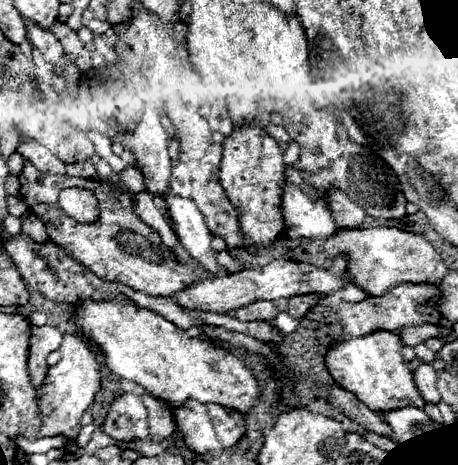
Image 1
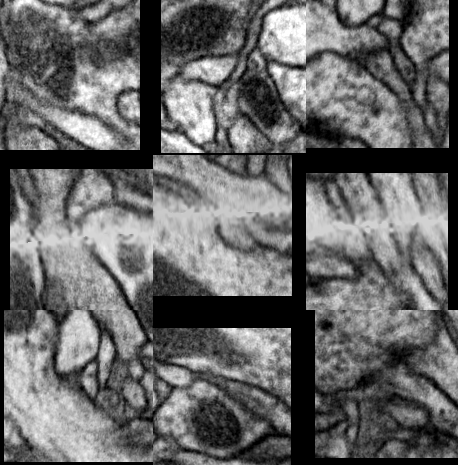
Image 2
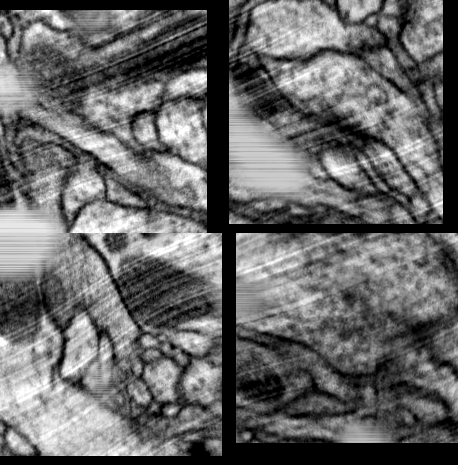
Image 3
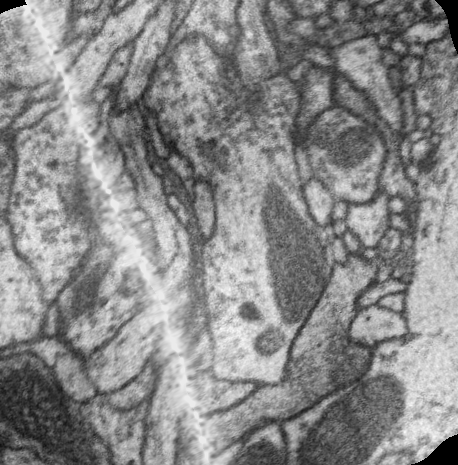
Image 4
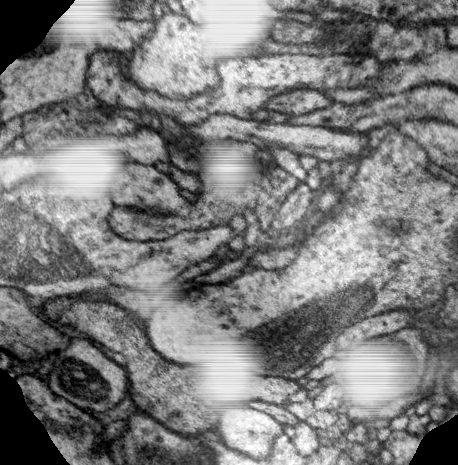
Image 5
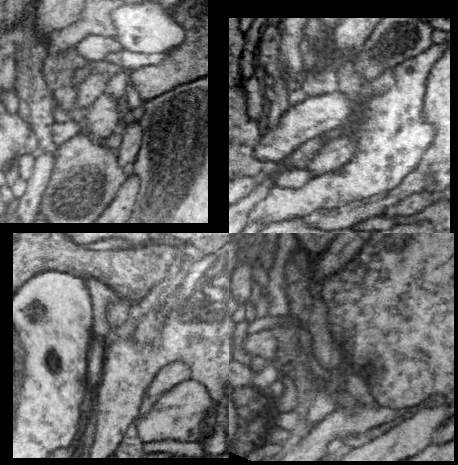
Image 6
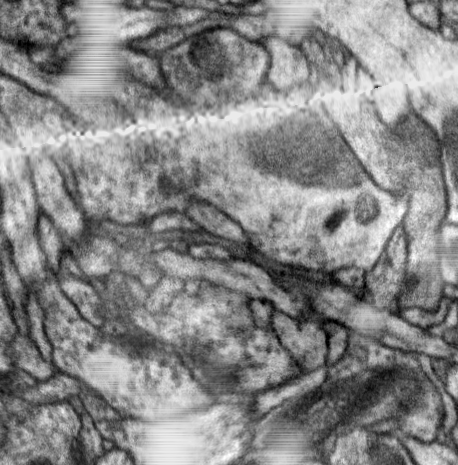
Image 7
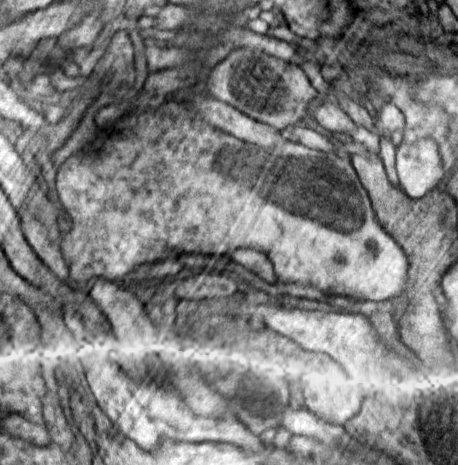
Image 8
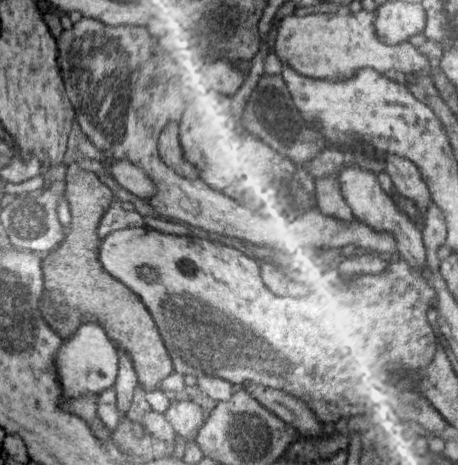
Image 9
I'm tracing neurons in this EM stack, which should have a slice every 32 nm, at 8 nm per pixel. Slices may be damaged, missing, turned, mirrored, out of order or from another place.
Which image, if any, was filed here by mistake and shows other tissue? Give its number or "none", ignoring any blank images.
1

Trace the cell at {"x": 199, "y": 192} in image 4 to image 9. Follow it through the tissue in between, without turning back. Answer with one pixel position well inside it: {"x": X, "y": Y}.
{"x": 280, "y": 285}

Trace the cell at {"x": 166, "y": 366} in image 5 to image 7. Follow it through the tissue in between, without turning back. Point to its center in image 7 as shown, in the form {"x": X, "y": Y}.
{"x": 406, "y": 159}

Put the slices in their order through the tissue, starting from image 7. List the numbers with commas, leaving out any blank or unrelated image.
7, 4, 3, 2, 9, 6, 8, 5

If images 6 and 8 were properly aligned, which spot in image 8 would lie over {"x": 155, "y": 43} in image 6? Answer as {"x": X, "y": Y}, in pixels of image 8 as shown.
{"x": 405, "y": 172}

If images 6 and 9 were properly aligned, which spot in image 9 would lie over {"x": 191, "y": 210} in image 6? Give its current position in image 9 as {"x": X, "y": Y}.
{"x": 277, "y": 330}

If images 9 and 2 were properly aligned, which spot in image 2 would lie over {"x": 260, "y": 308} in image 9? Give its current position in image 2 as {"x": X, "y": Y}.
{"x": 213, "y": 263}

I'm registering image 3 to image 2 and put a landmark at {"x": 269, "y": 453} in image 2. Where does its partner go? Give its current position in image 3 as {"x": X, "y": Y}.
{"x": 309, "y": 409}

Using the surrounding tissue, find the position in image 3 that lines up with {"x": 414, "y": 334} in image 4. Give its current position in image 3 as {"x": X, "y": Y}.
{"x": 55, "y": 383}

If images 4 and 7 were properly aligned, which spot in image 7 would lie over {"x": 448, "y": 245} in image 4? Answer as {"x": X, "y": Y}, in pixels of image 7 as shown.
{"x": 335, "y": 0}

